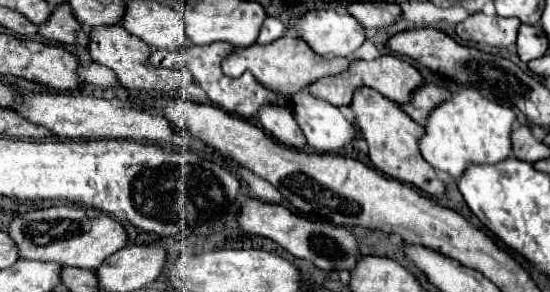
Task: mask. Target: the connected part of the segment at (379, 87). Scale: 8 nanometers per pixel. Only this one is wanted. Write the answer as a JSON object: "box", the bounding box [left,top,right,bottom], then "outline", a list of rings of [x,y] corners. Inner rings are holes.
{"box":[307,54,421,106],"outline":[[[383,54],[375,60],[351,60],[349,68],[335,74],[335,76],[329,76],[329,78],[319,78],[315,80],[313,84],[307,86],[307,90],[317,96],[317,98],[323,98],[327,102],[331,102],[333,106],[347,106],[351,102],[351,96],[353,96],[353,90],[357,86],[369,86],[373,90],[377,90],[379,94],[383,94],[385,98],[393,100],[393,102],[399,102],[403,104],[407,100],[407,96],[421,84],[421,74],[415,66],[411,66],[409,62],[405,60],[399,60],[397,56],[393,54]]]}

